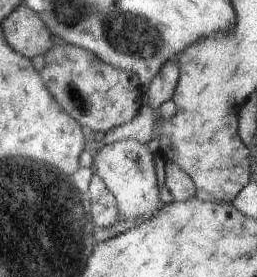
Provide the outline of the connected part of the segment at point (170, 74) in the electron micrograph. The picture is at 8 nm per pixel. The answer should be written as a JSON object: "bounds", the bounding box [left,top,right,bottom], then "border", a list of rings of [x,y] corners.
{"bounds":[145,54,180,112],"border":[[[179,54],[173,55],[173,57],[165,63],[165,66],[159,69],[159,73],[155,75],[154,79],[151,80],[151,85],[145,90],[149,97],[148,105],[151,105],[156,112],[160,105],[164,101],[172,99],[175,93],[180,72],[179,56]]]}

